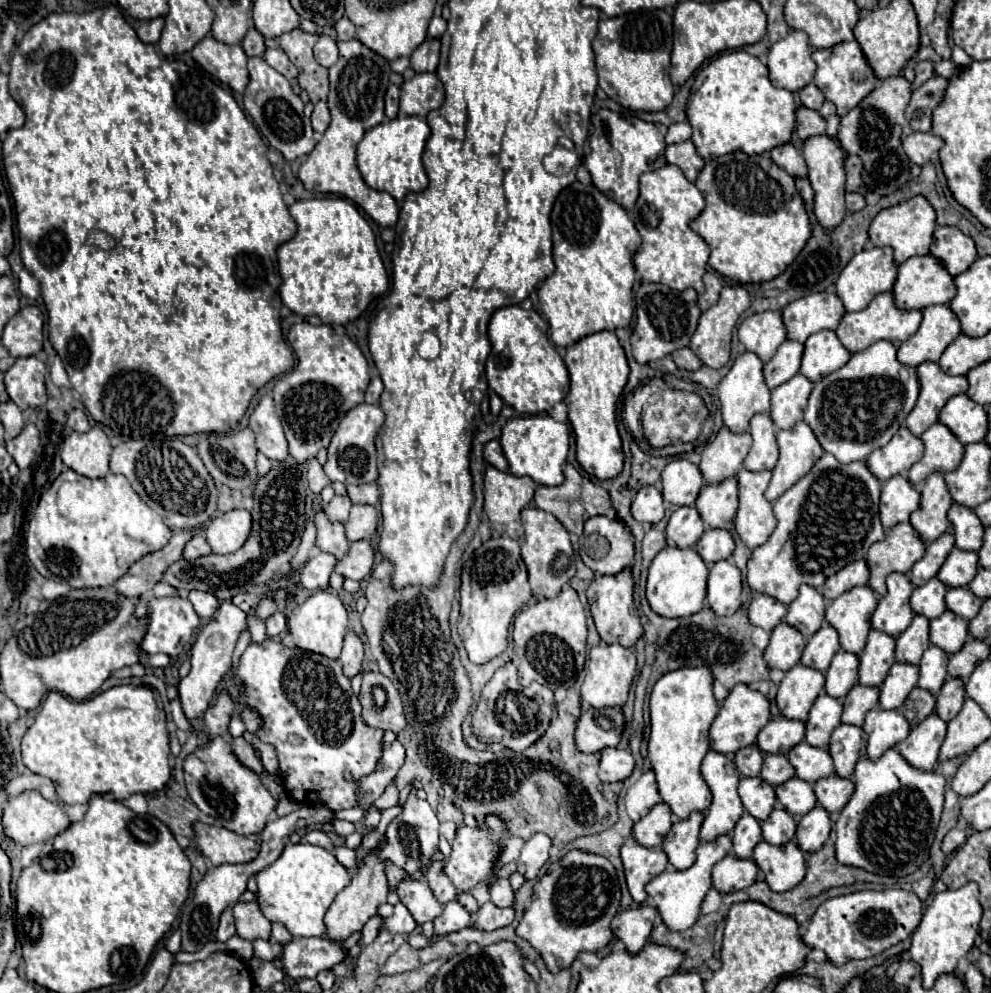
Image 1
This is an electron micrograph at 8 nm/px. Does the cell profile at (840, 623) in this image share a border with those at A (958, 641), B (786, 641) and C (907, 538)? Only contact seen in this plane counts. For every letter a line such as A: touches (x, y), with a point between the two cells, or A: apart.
A: apart
B: apart
C: touches (873, 590)

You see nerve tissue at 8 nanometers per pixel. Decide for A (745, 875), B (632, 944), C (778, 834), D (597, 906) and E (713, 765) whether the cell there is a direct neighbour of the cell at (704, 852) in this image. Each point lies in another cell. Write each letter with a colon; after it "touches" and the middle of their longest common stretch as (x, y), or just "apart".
A: touches (714, 865)
B: touches (655, 908)
C: apart
D: apart
E: touches (714, 839)

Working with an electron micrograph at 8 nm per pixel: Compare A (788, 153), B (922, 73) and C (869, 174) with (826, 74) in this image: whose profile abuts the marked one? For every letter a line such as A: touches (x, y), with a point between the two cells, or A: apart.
A: apart
B: apart
C: touches (861, 100)

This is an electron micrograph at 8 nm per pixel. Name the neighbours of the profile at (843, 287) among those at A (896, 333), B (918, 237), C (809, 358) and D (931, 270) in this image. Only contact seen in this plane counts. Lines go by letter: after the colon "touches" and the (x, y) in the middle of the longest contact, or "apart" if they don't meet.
A: touches (869, 302)
B: touches (886, 246)
C: apart
D: touches (895, 278)

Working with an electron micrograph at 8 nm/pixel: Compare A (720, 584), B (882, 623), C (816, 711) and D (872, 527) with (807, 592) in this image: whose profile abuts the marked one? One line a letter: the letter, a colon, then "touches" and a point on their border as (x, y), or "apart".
A: apart
B: apart
C: apart
D: touches (798, 591)

